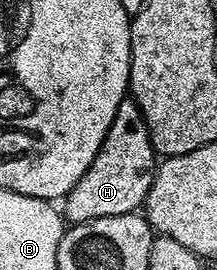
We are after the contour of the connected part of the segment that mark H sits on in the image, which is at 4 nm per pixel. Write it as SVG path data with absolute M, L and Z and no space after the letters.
M126 99L118 107L118 115L98 151L94 163L86 167L86 175L74 183L74 187L63 198L62 213L69 222L93 221L114 215L126 215L137 212L152 186L152 177L156 174L158 154L152 148L150 131L138 103Z

